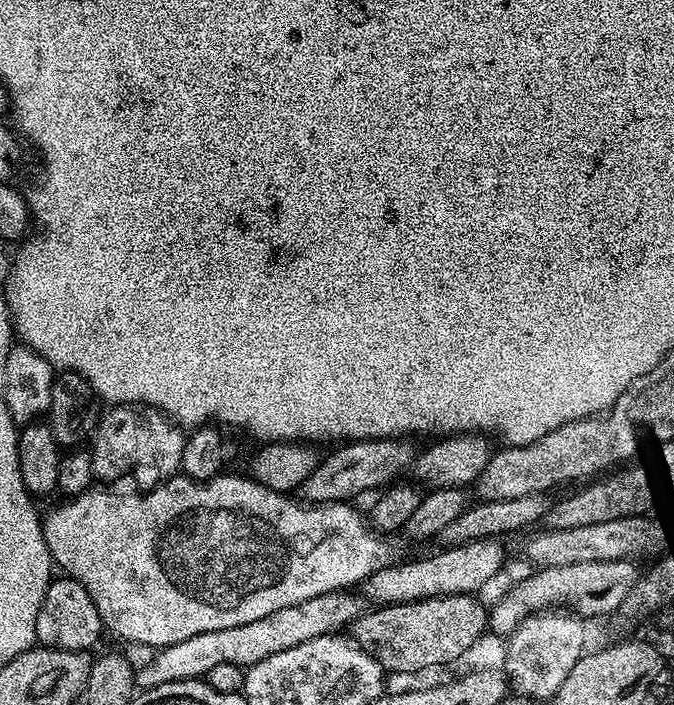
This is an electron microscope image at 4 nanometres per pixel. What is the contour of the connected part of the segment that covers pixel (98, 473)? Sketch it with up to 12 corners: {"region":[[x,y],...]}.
{"region":[[112,406],[90,437],[97,481],[145,489],[180,472],[185,433],[157,408]]}

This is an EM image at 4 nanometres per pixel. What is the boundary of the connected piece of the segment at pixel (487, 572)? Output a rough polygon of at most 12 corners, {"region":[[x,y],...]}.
{"region":[[499,539],[472,540],[365,578],[376,606],[484,590]]}

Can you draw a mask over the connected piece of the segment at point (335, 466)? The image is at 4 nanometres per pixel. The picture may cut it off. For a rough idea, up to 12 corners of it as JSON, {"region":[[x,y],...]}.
{"region":[[408,438],[353,440],[325,455],[298,489],[339,504],[411,469]]}

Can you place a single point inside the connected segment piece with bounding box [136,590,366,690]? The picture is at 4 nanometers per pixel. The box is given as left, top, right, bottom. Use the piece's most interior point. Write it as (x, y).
(331, 613)

